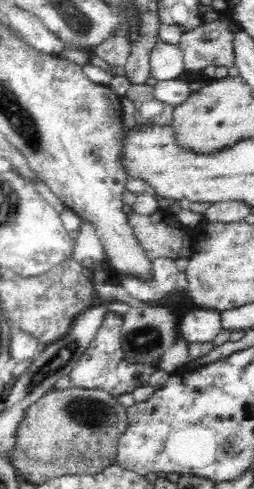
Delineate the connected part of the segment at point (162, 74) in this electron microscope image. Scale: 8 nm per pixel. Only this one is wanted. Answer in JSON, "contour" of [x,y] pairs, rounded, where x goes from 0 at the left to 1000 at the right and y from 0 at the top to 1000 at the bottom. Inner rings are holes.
{"contour":[[[618,80],[591,110],[594,153],[618,166],[681,164],[728,147],[724,119],[705,92]]]}

